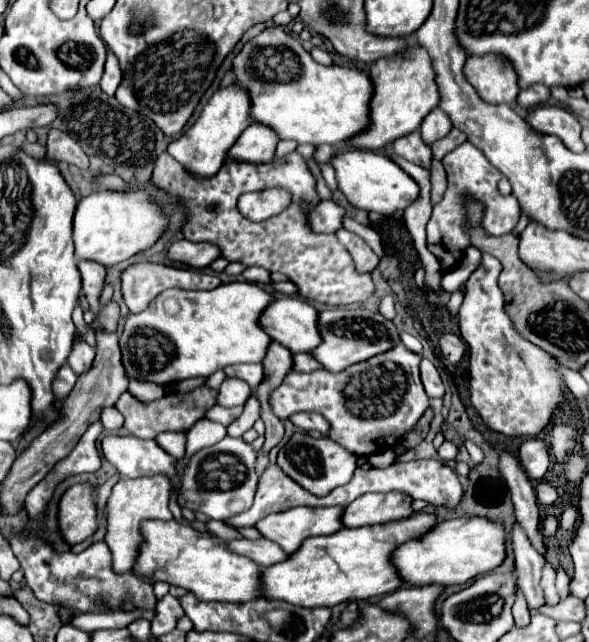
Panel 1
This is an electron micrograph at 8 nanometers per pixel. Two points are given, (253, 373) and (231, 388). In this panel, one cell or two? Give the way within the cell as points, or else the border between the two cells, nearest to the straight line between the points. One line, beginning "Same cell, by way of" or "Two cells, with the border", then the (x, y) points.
Two cells, with the border (228, 377), (235, 377), (244, 380), (252, 388), (252, 391)

